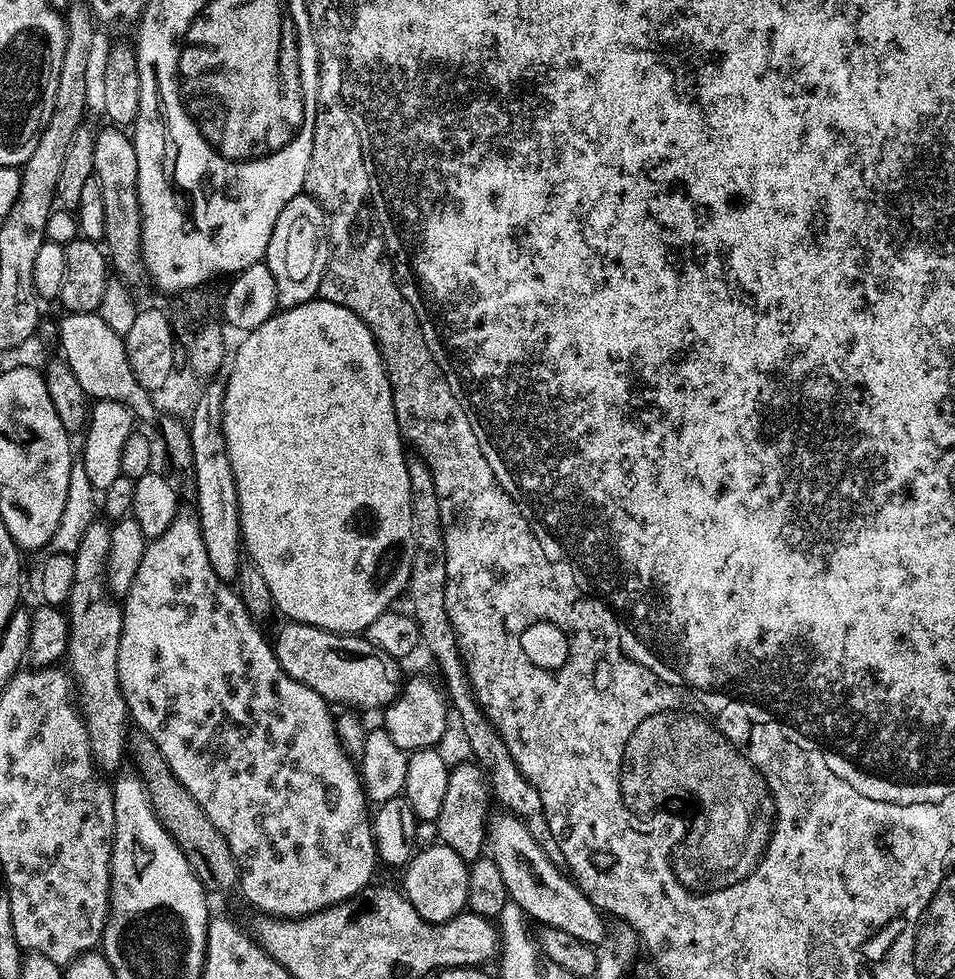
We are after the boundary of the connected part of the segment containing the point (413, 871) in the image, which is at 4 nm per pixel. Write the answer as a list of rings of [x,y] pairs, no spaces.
[[[433,842],[421,847],[403,869],[403,895],[426,922],[444,923],[465,911],[468,902],[469,865],[450,846]]]

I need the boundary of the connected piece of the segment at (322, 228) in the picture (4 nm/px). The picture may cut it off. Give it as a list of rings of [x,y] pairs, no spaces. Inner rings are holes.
[[[301,194],[290,198],[286,206],[282,206],[282,214],[278,214],[278,222],[274,222],[274,230],[270,234],[270,246],[266,246],[266,254],[263,263],[267,264],[270,274],[274,278],[276,287],[276,302],[281,309],[293,308],[299,304],[305,304],[308,300],[317,299],[320,291],[320,282],[326,274],[330,245],[326,231],[325,214],[320,209],[317,200],[313,200],[307,194]]]

